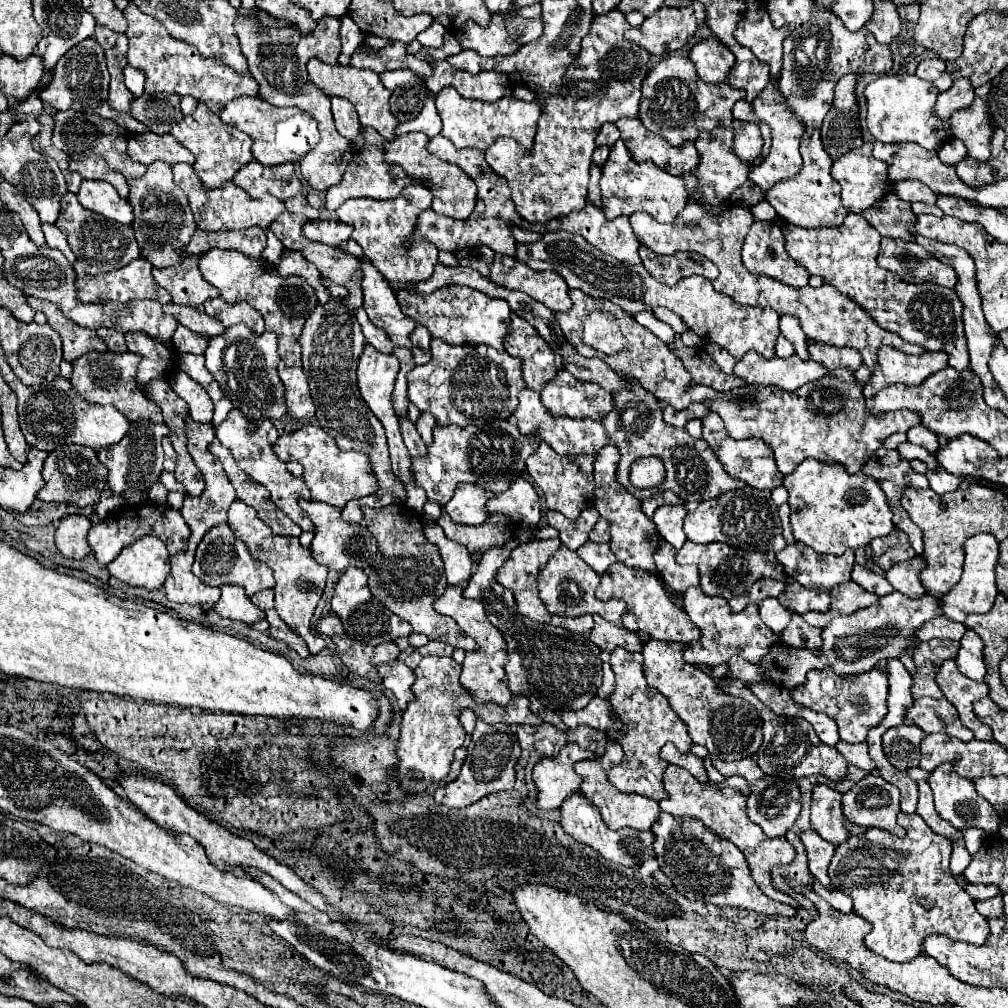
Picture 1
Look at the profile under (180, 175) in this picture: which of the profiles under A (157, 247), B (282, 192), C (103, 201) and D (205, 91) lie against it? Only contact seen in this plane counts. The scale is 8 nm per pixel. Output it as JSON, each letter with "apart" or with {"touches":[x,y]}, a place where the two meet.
{"A":{"touches":[185,195]},"B":{"touches":[258,197]},"C":"apart","D":"apart"}

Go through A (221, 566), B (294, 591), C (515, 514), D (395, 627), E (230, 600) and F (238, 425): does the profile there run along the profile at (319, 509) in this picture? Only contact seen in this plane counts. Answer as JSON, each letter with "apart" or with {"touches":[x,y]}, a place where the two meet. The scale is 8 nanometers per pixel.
{"A":"apart","B":{"touches":[315,559]},"C":"apart","D":{"touches":[355,567]},"E":"apart","F":{"touches":[305,511]}}

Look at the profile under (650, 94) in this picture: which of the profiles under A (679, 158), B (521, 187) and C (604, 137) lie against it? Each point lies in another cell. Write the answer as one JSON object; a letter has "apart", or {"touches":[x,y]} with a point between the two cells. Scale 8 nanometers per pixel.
{"A":{"touches":[662,135]},"B":{"touches":[640,93]},"C":"apart"}

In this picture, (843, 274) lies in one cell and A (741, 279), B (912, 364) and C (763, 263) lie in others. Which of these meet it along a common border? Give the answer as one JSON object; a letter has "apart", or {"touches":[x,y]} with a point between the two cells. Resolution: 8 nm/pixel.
{"A":{"touches":[873,318]},"B":{"touches":[941,351]},"C":{"touches":[792,257]}}

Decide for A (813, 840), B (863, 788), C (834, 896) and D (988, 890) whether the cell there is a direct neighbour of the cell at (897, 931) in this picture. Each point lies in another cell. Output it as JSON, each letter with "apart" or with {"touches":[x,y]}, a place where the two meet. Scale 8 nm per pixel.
{"A":{"touches":[827,868]},"B":{"touches":[890,831]},"C":{"touches":[846,895]},"D":{"touches":[968,893]}}

